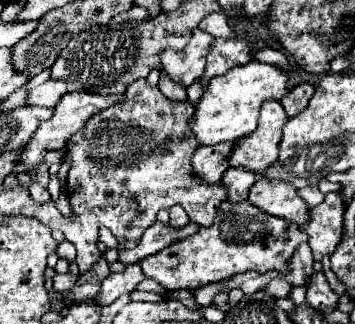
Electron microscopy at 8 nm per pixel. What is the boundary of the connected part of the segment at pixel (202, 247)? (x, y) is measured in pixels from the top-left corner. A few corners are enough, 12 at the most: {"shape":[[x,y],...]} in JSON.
{"shape":[[224,201],[212,225],[140,259],[168,291],[286,271],[298,225]]}

